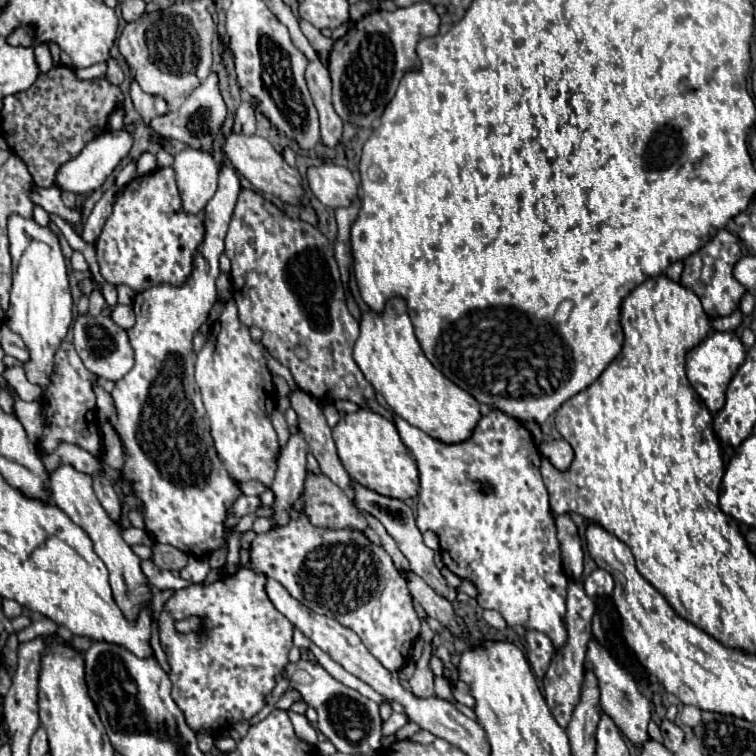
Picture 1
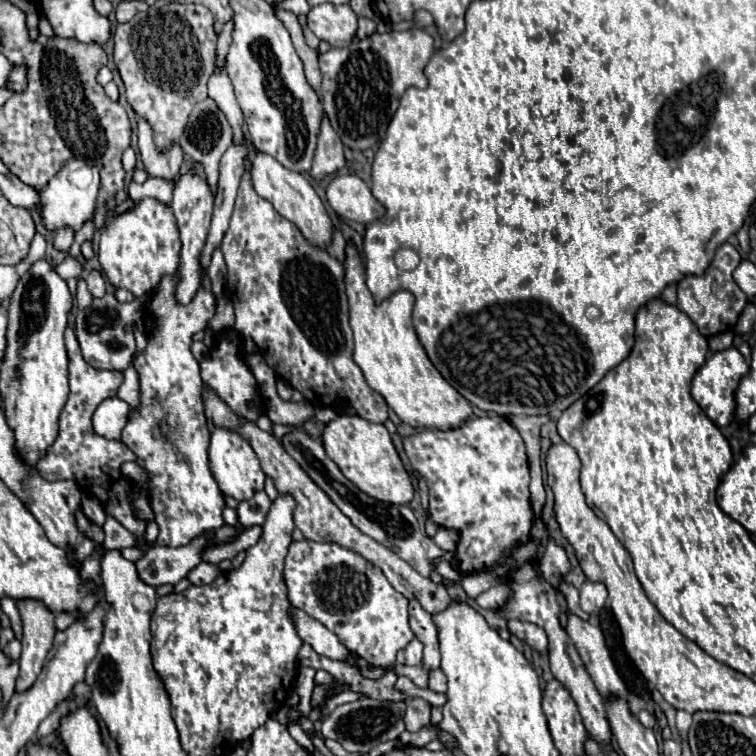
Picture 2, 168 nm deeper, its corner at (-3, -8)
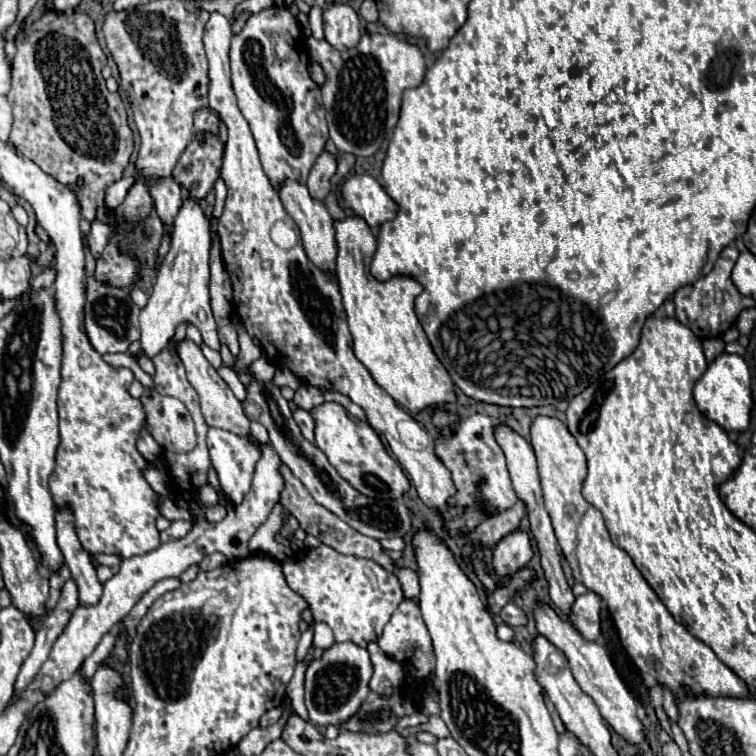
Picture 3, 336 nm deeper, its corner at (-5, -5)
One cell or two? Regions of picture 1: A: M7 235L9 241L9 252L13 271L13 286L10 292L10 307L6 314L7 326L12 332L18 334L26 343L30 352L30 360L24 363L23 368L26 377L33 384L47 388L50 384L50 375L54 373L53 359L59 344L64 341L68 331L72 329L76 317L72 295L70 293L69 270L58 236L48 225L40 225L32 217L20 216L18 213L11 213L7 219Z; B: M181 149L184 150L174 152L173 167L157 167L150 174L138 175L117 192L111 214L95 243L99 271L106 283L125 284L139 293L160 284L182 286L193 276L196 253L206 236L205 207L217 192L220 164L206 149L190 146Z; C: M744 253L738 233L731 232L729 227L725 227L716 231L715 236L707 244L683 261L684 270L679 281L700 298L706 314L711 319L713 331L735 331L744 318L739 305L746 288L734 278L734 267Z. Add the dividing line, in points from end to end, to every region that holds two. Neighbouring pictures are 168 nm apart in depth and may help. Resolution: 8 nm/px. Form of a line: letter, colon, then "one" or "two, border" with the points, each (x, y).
A: one
B: two, border (173, 167), (175, 182), (183, 207), (188, 212), (197, 212), (202, 208), (204, 209)
C: two, border (738, 309), (734, 309), (728, 315), (710, 318)

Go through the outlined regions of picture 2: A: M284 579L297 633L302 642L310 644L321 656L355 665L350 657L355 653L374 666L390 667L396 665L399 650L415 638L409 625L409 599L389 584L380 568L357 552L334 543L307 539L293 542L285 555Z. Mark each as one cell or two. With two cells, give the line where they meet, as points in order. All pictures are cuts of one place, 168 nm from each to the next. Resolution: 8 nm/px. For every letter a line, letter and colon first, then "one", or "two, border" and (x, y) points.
A: two, border (292, 607), (297, 607), (322, 623), (351, 653)

